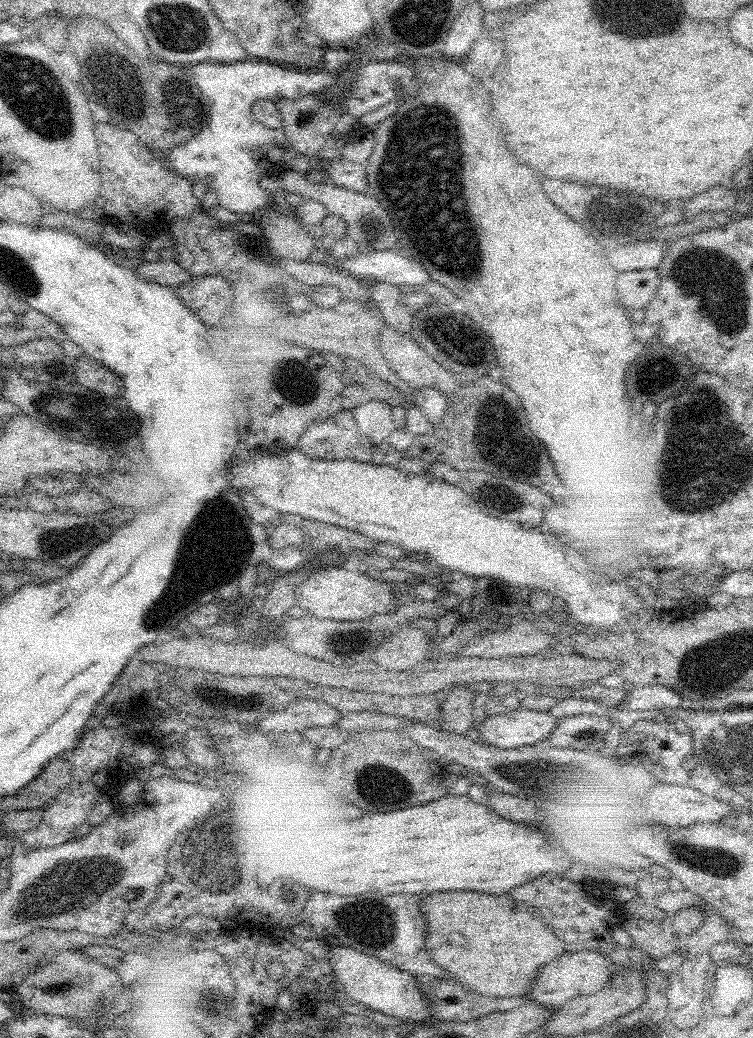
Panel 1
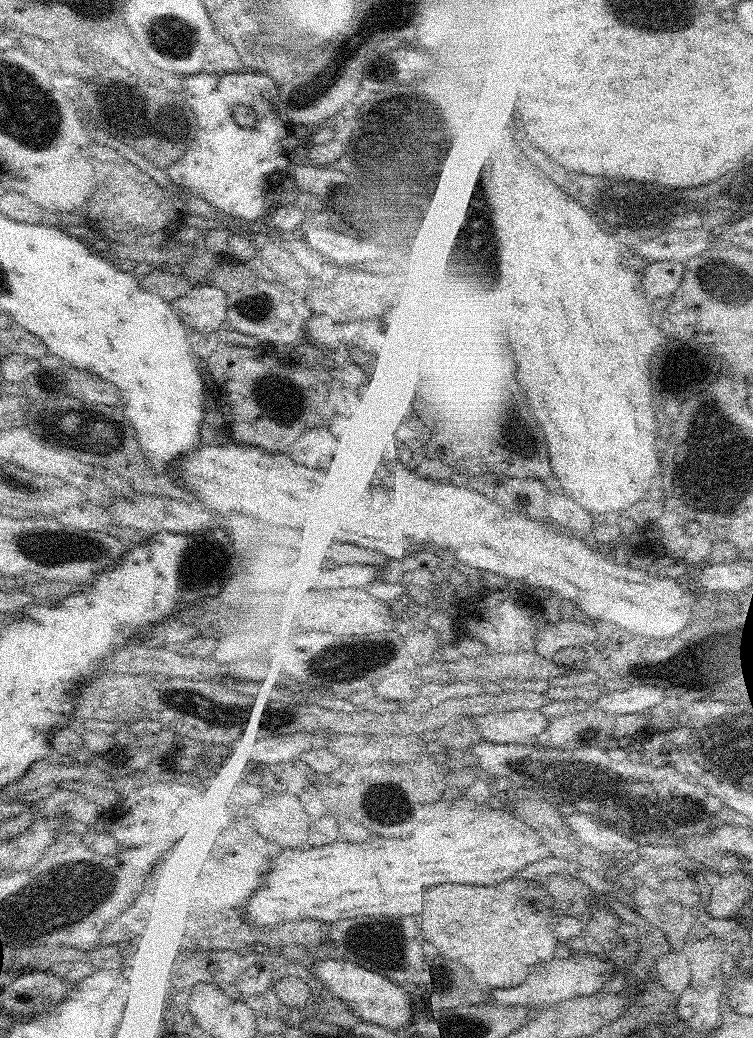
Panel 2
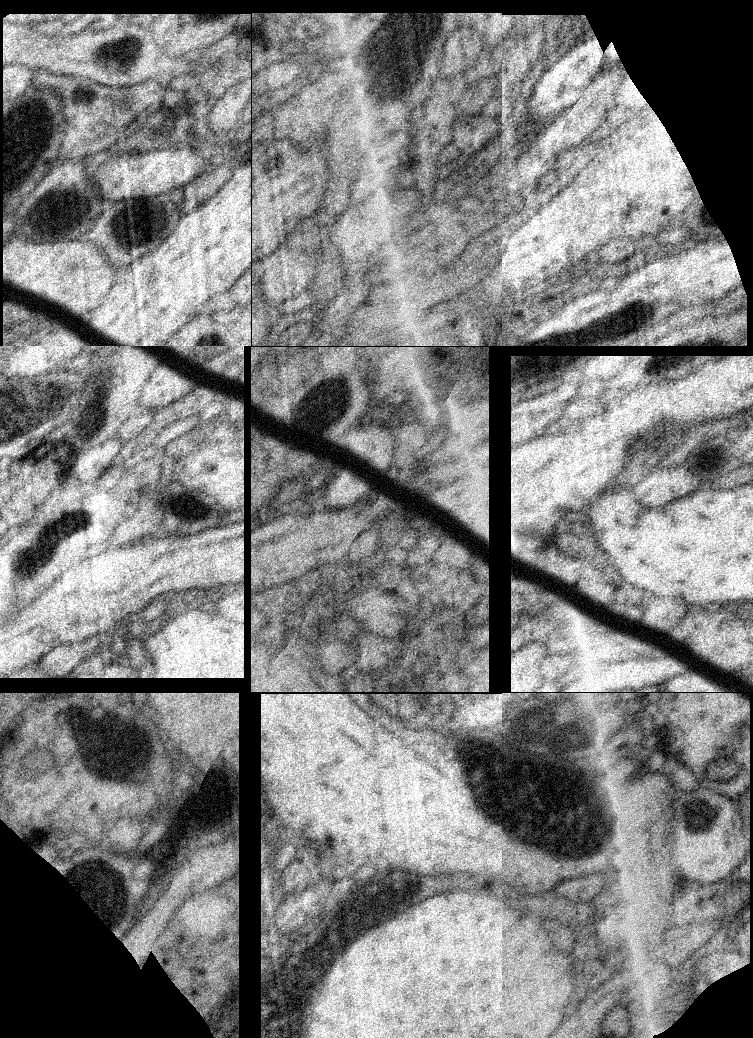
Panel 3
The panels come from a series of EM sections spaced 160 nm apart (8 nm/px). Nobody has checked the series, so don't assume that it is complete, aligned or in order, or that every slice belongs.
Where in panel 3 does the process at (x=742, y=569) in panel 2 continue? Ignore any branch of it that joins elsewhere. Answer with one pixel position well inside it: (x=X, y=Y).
(x=60, y=659)

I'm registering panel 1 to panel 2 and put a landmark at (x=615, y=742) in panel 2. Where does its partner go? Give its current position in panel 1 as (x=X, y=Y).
(x=603, y=750)

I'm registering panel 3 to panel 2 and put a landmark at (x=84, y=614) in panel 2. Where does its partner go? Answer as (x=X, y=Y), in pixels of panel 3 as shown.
(x=547, y=291)

